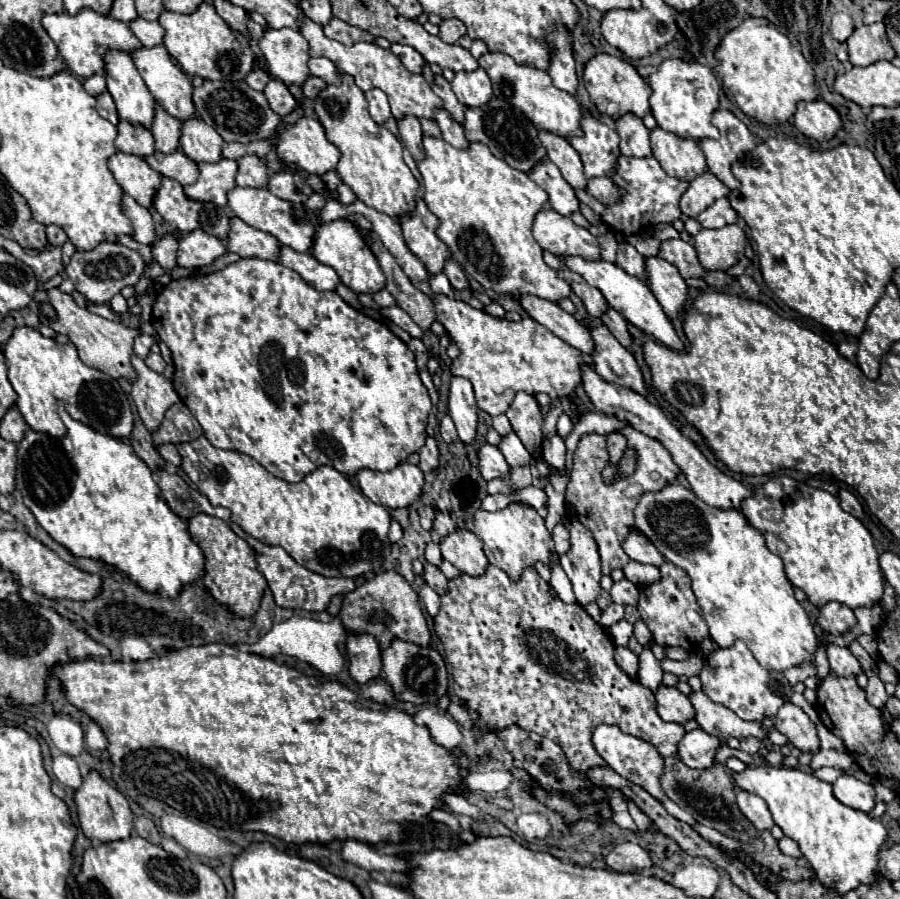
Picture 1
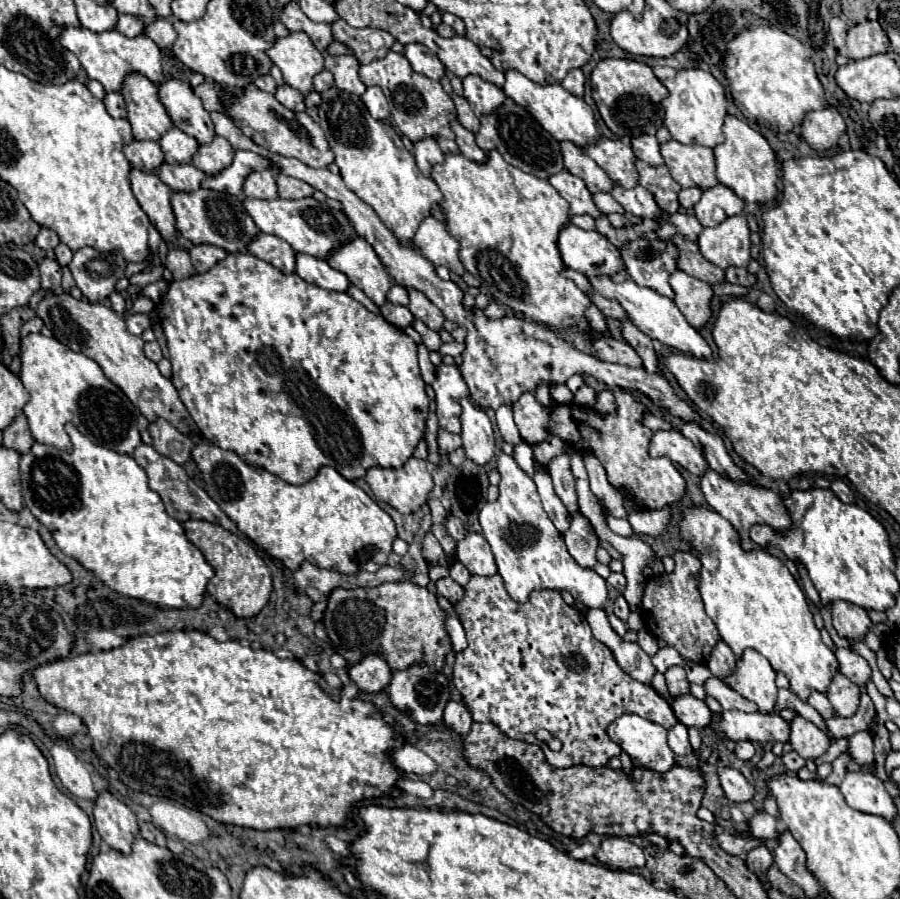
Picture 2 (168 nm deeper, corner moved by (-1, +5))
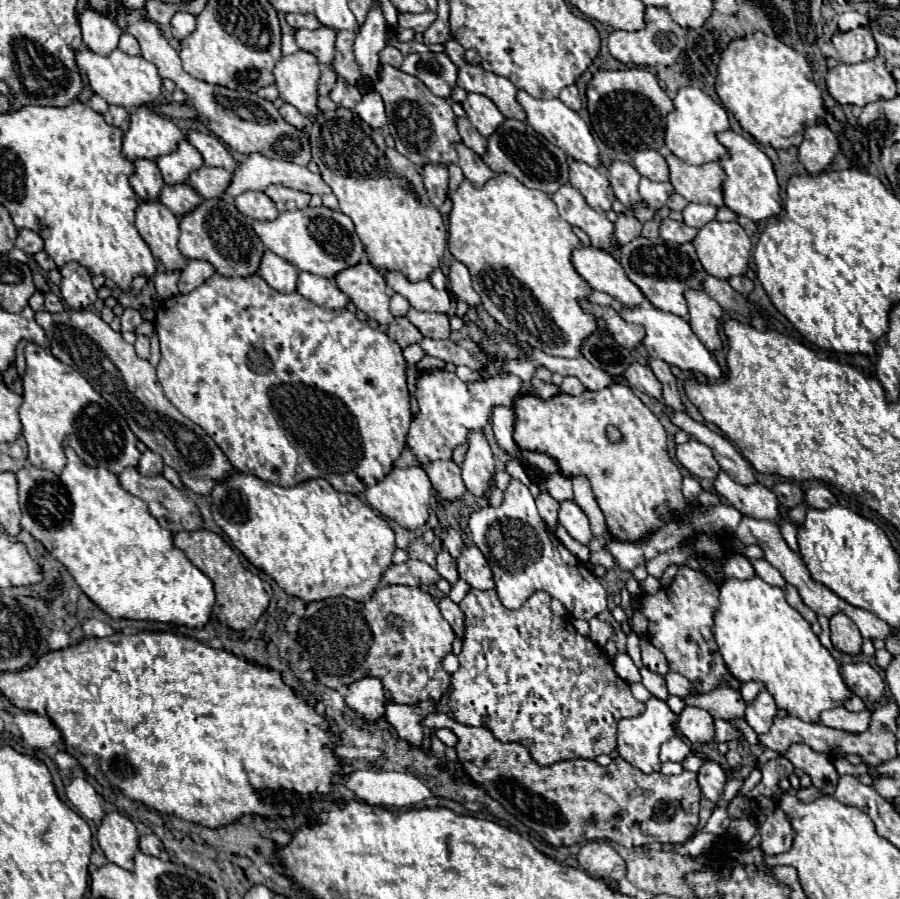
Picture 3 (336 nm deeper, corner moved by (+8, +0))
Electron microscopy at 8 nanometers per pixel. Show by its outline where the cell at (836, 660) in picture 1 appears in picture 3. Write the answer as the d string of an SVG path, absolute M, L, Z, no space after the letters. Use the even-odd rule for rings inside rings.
M844 664L844 680L852 684L852 692L868 702L884 702L884 678L870 664Z

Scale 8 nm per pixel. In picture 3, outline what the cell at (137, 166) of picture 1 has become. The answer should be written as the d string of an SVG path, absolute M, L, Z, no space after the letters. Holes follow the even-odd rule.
M140 200L136 226L152 254L168 270L182 270L188 264L188 258L178 250L178 218L164 204L144 204L144 200Z

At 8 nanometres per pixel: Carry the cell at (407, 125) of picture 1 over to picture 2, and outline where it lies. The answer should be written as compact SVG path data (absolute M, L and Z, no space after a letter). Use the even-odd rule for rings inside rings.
M423 137L423 139L415 141L415 161L417 161L417 167L421 169L421 173L427 177L429 177L429 171L433 165L443 163L443 153L433 137Z

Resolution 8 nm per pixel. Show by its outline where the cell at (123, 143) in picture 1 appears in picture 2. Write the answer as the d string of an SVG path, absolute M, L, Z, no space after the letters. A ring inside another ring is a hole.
M133 139L129 145L123 147L123 153L133 167L143 169L143 171L155 171L163 163L159 143L149 141L149 139L143 139L143 141Z

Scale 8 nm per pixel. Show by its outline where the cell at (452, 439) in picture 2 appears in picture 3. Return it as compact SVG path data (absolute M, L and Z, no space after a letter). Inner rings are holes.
M438 460L436 464L428 464L428 468L424 468L424 472L432 480L432 486L442 500L456 502L456 500L464 498L466 488L464 488L464 482L460 478L458 464Z

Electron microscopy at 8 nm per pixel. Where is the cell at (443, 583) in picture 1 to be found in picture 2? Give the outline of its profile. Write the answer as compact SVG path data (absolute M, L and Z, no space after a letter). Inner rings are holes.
M443 577L437 581L437 593L443 595L445 599L449 599L451 603L455 603L463 597L463 587L459 583L455 583L451 577Z

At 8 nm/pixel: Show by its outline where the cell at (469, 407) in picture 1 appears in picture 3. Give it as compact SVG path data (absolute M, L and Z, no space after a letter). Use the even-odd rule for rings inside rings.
M482 432L468 434L468 454L462 464L462 480L470 494L486 496L494 478L494 456Z

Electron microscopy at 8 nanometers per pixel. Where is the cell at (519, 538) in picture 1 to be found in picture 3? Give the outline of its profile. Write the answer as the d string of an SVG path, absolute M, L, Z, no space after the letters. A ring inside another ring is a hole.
M520 480L510 482L502 506L487 506L470 516L470 532L494 572L496 592L506 608L520 608L534 592L542 590L558 598L574 618L590 620L604 612L606 590L590 570L578 566L576 556L544 524L530 490Z

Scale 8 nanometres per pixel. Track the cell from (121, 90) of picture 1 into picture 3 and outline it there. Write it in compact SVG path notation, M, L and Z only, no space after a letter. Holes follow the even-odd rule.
M138 106L132 116L130 116L130 130L124 134L124 146L122 146L122 154L124 158L128 158L130 162L136 160L156 160L164 154L172 154L178 148L178 142L184 140L182 130L166 116L152 116L152 112L148 112L148 106Z

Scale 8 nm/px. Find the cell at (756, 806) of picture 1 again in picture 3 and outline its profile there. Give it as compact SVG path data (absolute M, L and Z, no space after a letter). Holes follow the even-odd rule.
M708 758L708 760L702 762L702 766L700 766L700 770L698 770L696 776L698 776L698 784L700 784L702 794L710 802L716 802L718 796L722 794L722 790L724 790L724 784L726 784L726 772L724 772L724 768L716 760Z

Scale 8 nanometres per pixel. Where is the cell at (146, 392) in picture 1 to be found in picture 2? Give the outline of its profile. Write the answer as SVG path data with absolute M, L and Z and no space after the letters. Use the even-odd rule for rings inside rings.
M157 417L153 423L149 423L149 433L153 437L153 447L157 447L161 455L173 459L179 465L191 459L193 441L187 435L181 435L181 431L177 431L165 419Z

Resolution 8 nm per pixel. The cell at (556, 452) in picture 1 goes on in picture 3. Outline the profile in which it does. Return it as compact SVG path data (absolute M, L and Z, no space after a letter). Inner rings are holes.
M564 500L564 502L560 502L560 504L562 504L562 508L560 508L560 512L558 512L560 524L568 530L568 534L570 534L574 540L578 540L578 542L582 542L582 544L590 544L592 532L590 532L590 524L588 524L586 514L584 514L574 502L570 502L570 500Z

